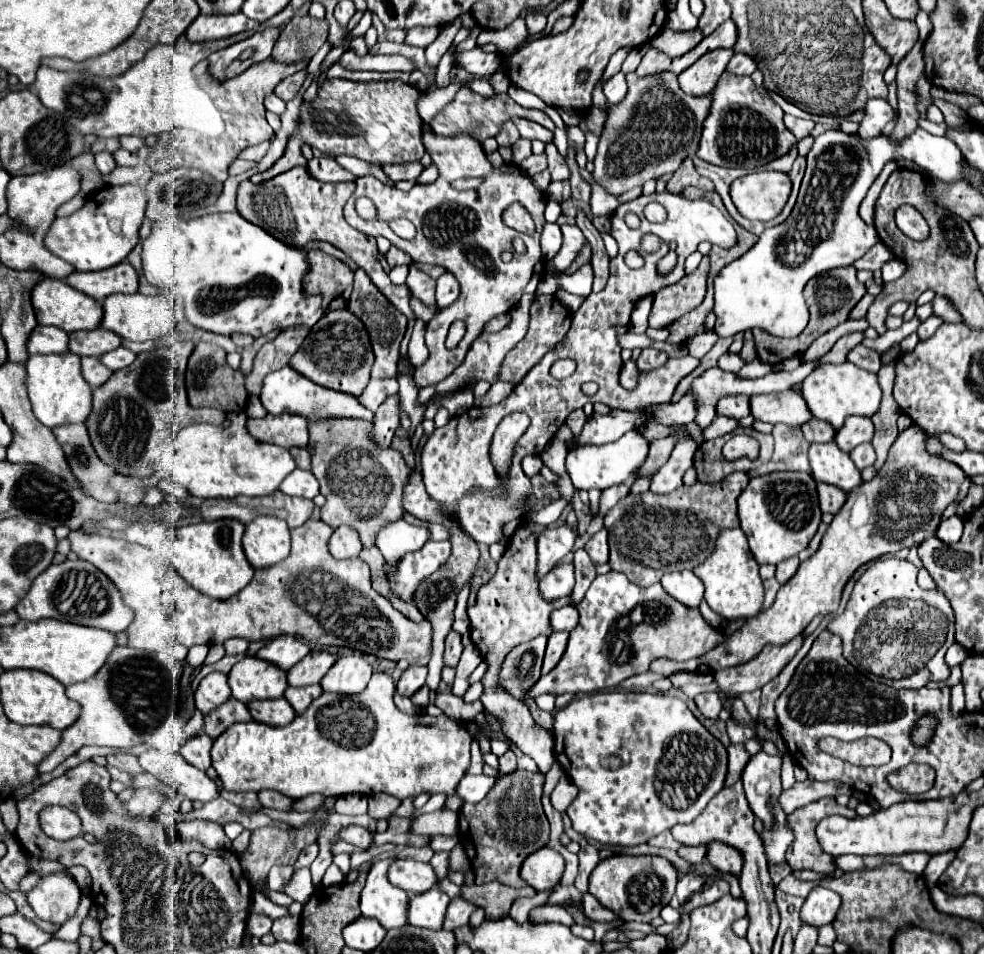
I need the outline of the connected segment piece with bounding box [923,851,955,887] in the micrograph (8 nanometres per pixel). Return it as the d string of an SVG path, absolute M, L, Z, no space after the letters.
M949 851L949 853L941 853L941 855L933 855L927 869L925 869L925 881L929 887L935 887L939 877L943 875L943 871L949 867L949 863L955 859L955 851Z

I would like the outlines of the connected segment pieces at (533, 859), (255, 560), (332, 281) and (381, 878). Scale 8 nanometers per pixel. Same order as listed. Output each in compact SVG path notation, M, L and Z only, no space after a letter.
M545 847L539 849L537 853L531 853L523 861L521 879L535 891L547 891L559 885L563 869L565 869L563 857L557 851Z
M257 517L243 535L243 551L255 567L271 567L289 555L289 527L277 517Z
M309 251L307 261L309 273L303 281L305 293L323 297L323 313L333 309L347 309L353 287L353 271L345 263L331 259L321 251Z
M391 859L377 861L367 875L367 883L361 891L361 915L377 919L385 929L403 927L405 921L405 909L409 903L409 897L403 889L395 887L387 879L387 869L391 865Z

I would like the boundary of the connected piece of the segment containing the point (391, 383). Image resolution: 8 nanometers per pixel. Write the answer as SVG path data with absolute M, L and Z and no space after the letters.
M371 379L365 391L359 395L361 405L367 405L369 411L377 411L377 407L385 401L385 397L395 395L399 391L397 379Z

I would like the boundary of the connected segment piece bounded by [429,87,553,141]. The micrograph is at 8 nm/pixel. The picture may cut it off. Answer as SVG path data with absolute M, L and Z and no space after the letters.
M461 87L457 91L455 99L429 125L439 135L455 135L459 131L475 131L477 139L485 141L487 137L495 137L501 131L503 123L509 121L509 119L513 119L513 117L523 117L523 119L535 121L535 123L539 123L539 125L543 125L547 129L553 129L553 121L543 111L537 111L537 109L515 109L515 105L507 105L507 103L501 105L497 101L477 101L477 95L469 87Z

